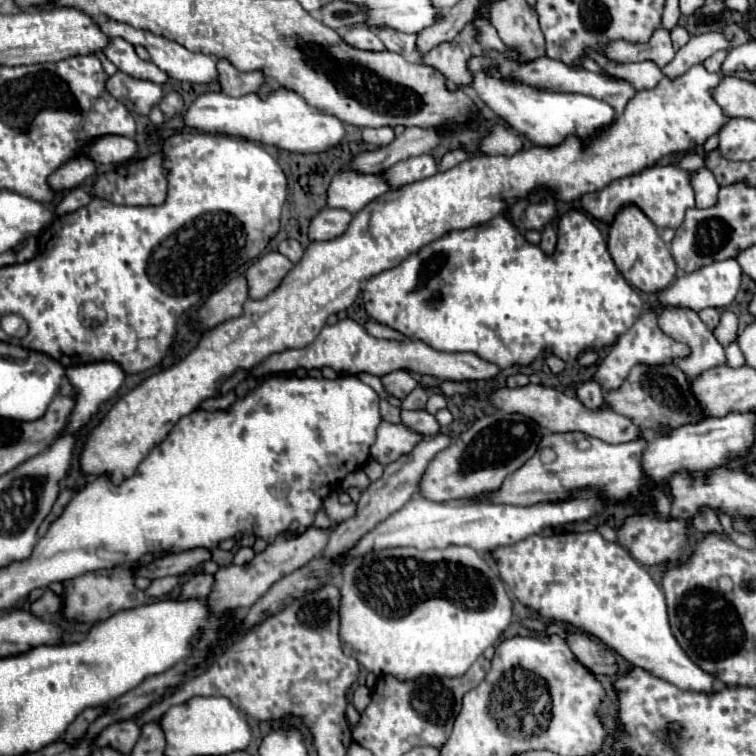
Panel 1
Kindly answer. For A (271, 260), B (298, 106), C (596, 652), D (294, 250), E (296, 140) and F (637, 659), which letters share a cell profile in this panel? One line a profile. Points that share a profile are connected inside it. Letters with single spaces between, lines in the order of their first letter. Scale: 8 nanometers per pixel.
A
B E
C
D
F

